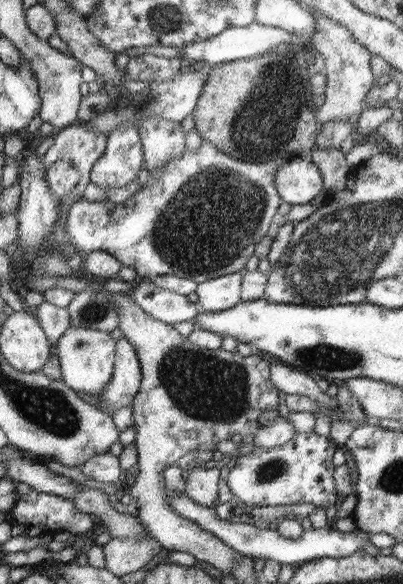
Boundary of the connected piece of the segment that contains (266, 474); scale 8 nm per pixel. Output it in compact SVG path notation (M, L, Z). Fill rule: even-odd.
M297 433L285 445L265 450L257 448L238 458L227 485L233 497L239 502L253 506L295 505L309 503L316 507L332 507L337 501L333 485L331 457L337 445L325 436L313 433Z

